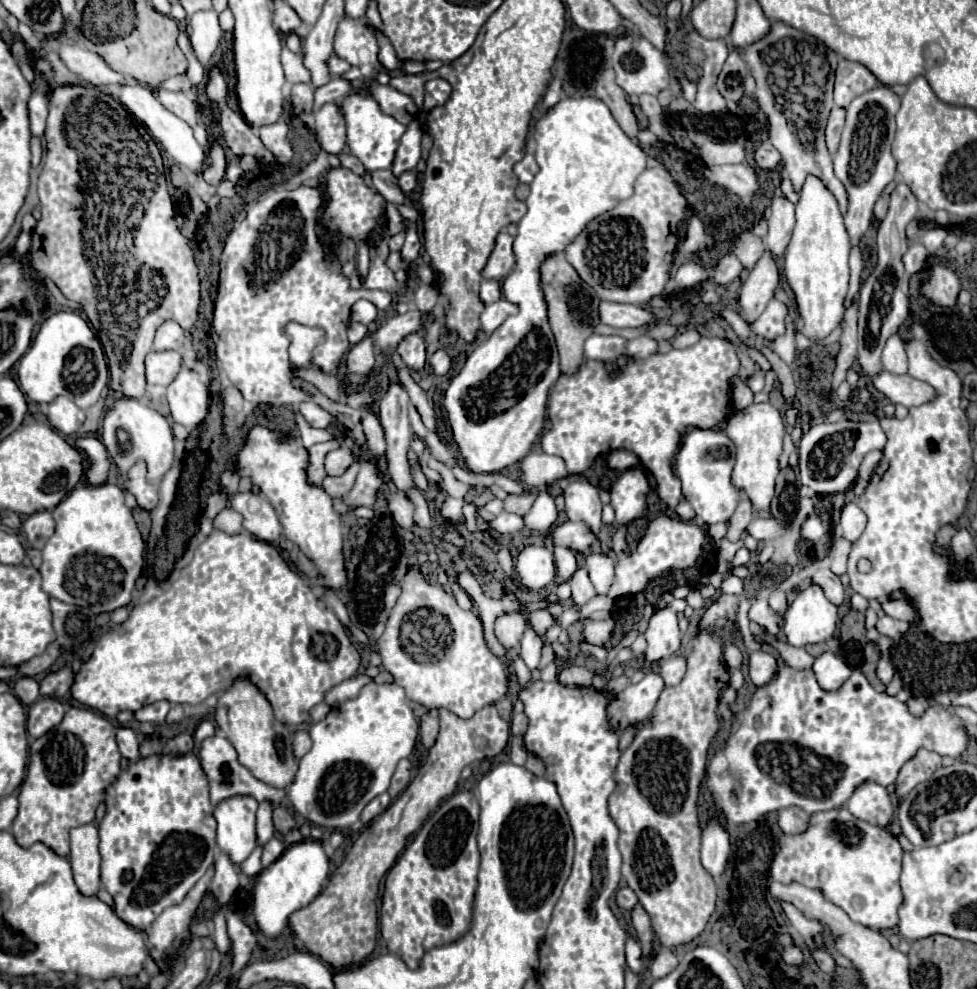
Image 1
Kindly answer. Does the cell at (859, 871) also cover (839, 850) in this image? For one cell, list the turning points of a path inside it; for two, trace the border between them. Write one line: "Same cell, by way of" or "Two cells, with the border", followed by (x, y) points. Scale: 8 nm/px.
Same cell, by way of (839, 861)

